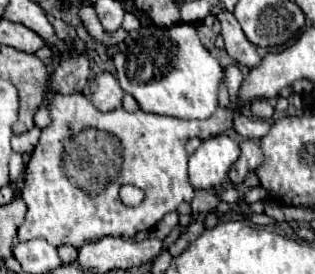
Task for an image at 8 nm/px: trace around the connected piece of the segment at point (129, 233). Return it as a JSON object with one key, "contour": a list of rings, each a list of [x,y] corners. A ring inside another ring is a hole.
{"contour":[[[57,93],[49,101],[49,113],[51,113],[53,121],[49,127],[45,127],[41,131],[41,139],[39,139],[35,151],[31,153],[31,161],[25,165],[25,189],[21,191],[21,197],[27,203],[27,215],[25,215],[25,223],[19,227],[19,241],[29,241],[29,239],[41,237],[55,247],[71,245],[75,249],[83,247],[83,243],[91,243],[91,241],[103,239],[107,235],[125,237],[125,239],[135,237],[135,233],[139,233],[139,231],[153,229],[167,213],[177,211],[177,207],[181,203],[185,203],[185,201],[191,203],[193,187],[191,187],[189,175],[187,175],[187,151],[185,151],[187,141],[193,137],[207,139],[213,135],[221,135],[233,125],[231,107],[229,109],[219,107],[215,111],[215,115],[211,115],[209,119],[203,119],[203,121],[181,121],[181,119],[173,119],[173,117],[145,113],[141,109],[135,113],[127,113],[123,107],[119,107],[111,113],[101,113],[81,93],[73,93],[73,95]],[[123,183],[131,183],[131,185],[137,185],[139,189],[143,189],[145,199],[141,205],[127,209],[119,201],[119,187]]]}

